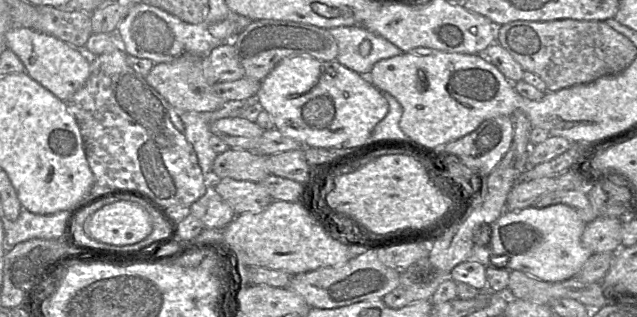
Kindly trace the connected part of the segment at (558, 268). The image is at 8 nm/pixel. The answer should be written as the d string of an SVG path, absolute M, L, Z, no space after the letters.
M566 204L544 208L527 207L518 211L505 210L491 225L489 241L473 247L473 257L485 267L522 271L539 280L560 282L577 276L593 254L583 243L586 224Z

